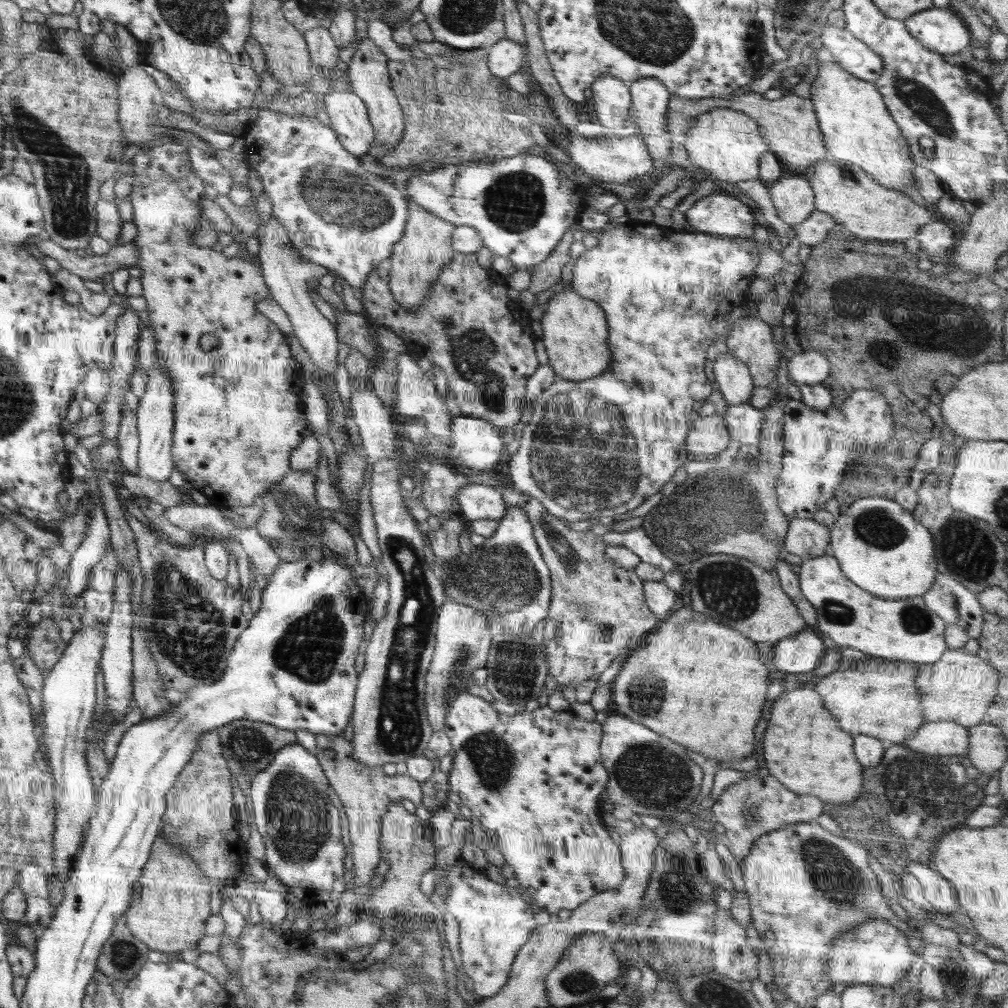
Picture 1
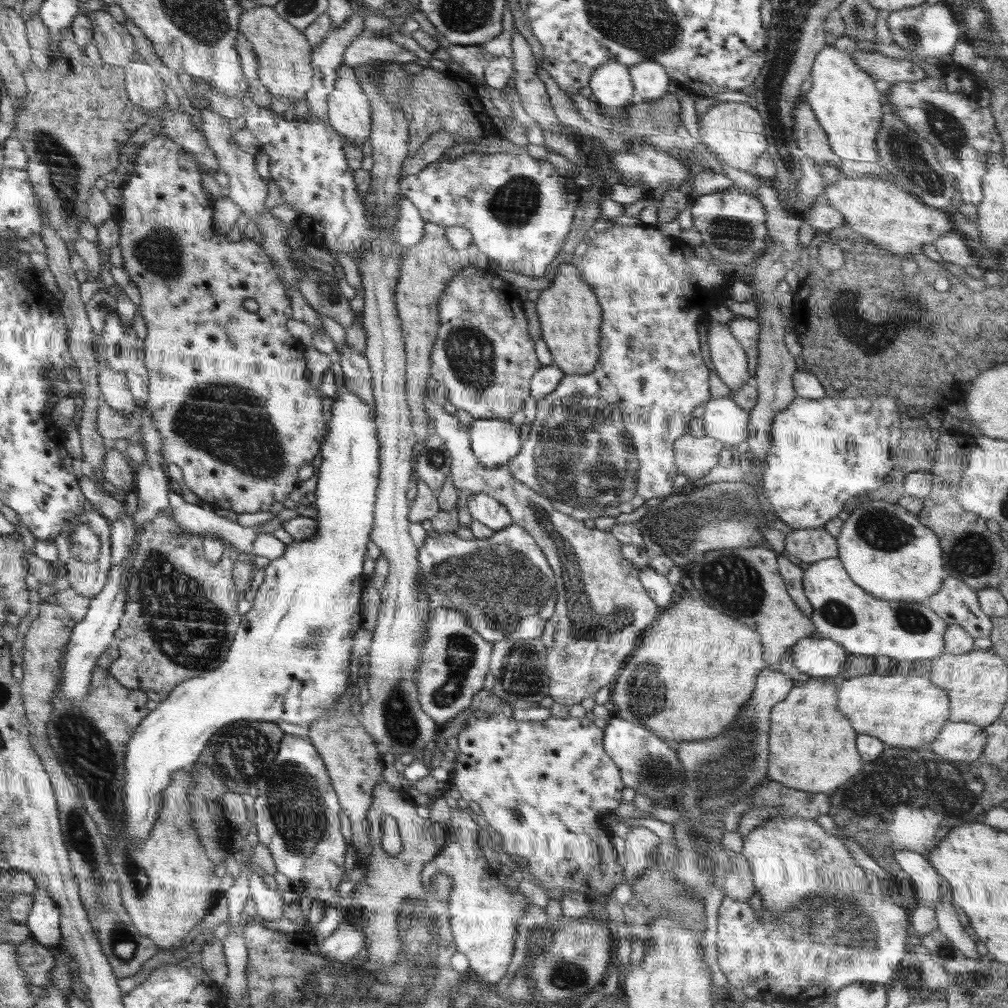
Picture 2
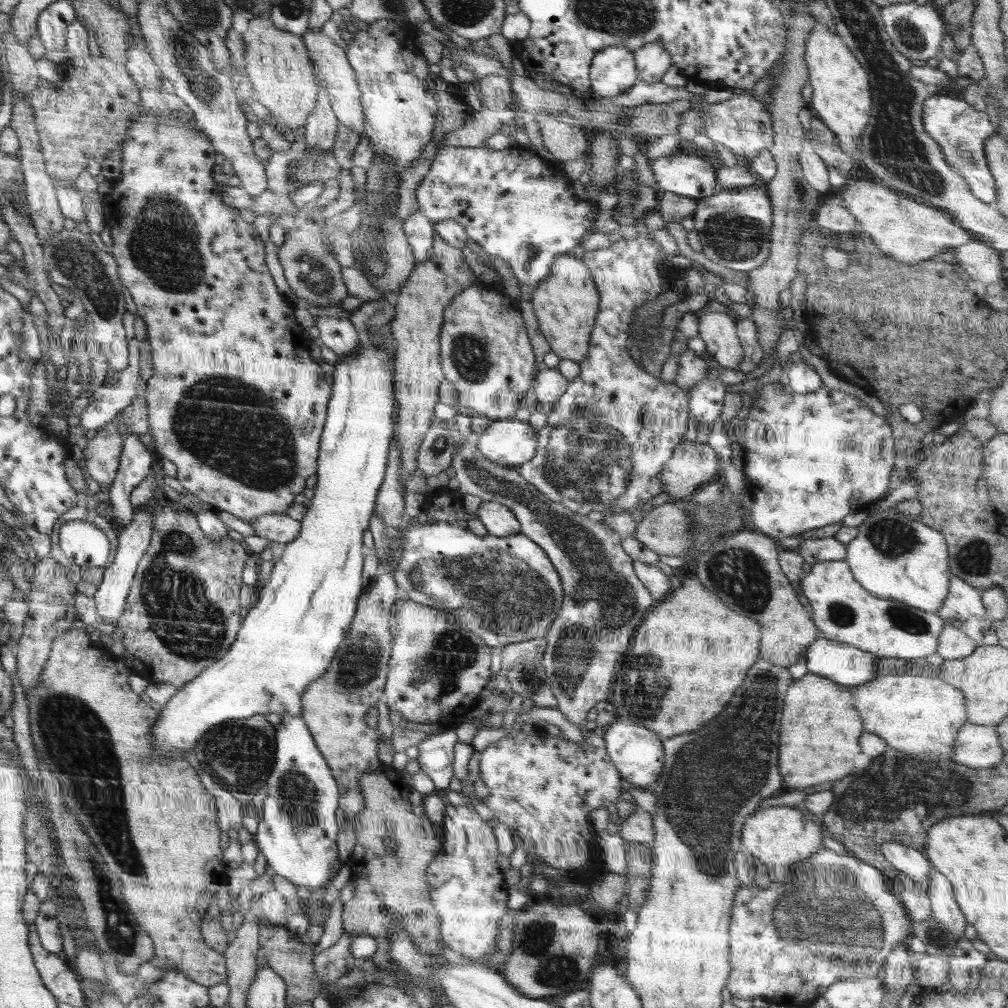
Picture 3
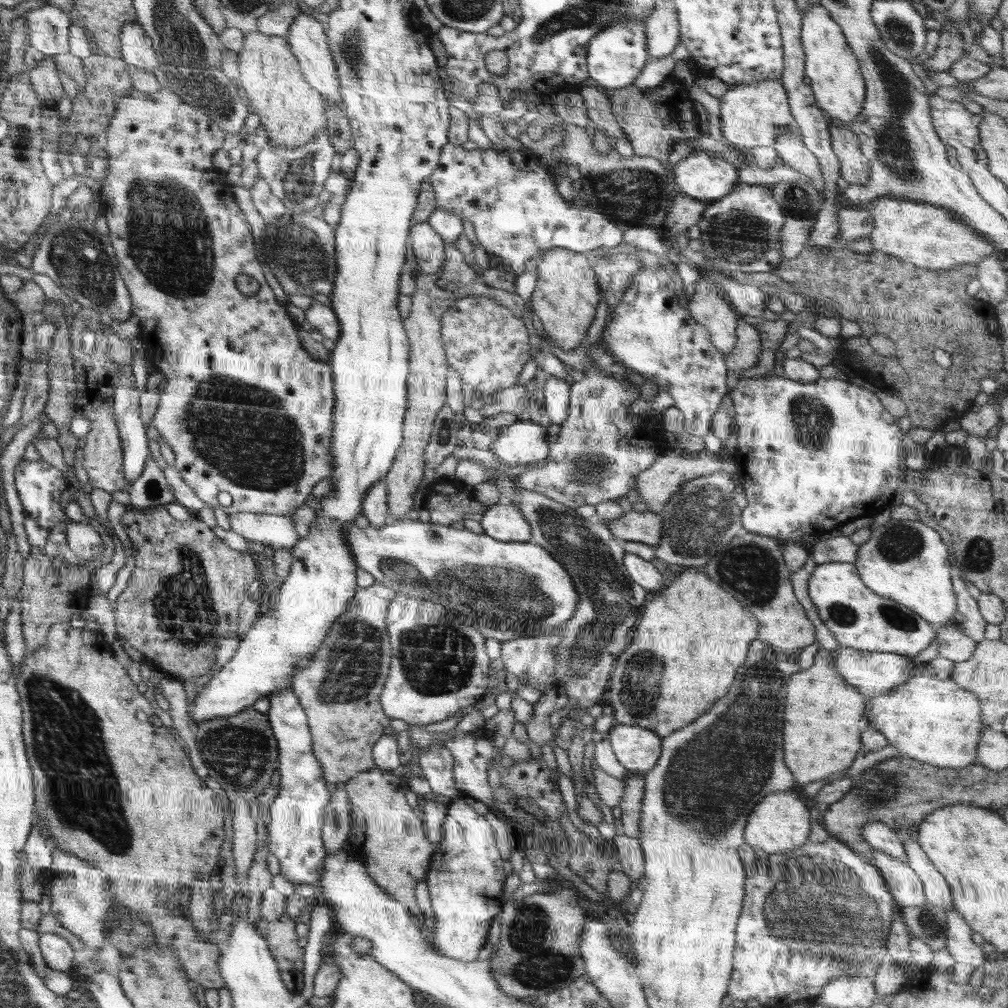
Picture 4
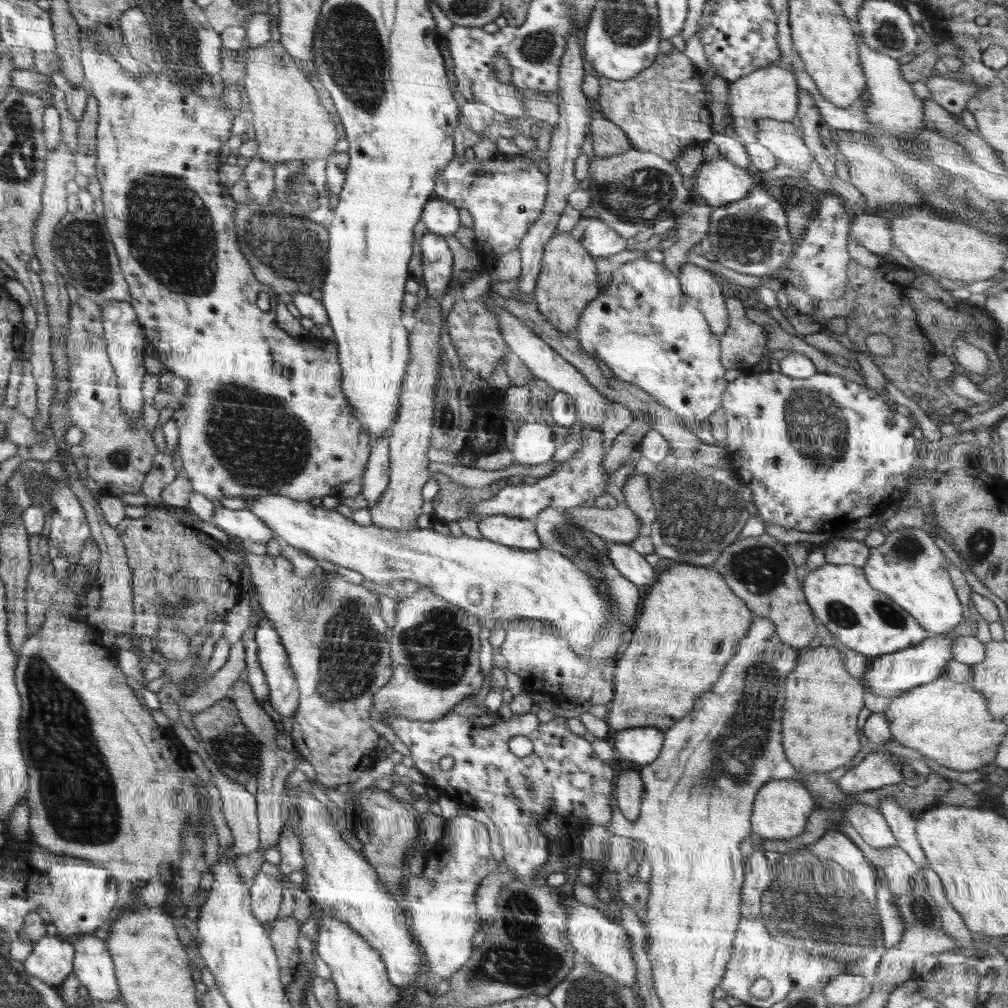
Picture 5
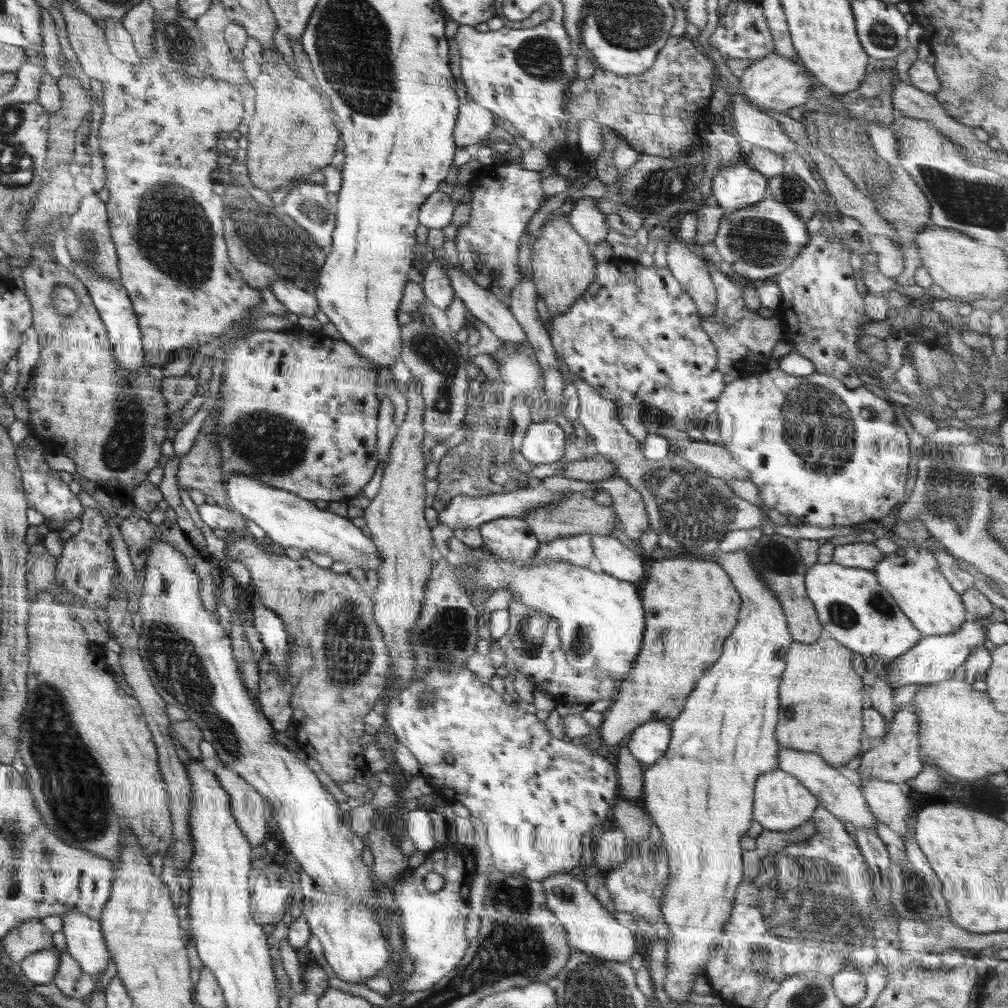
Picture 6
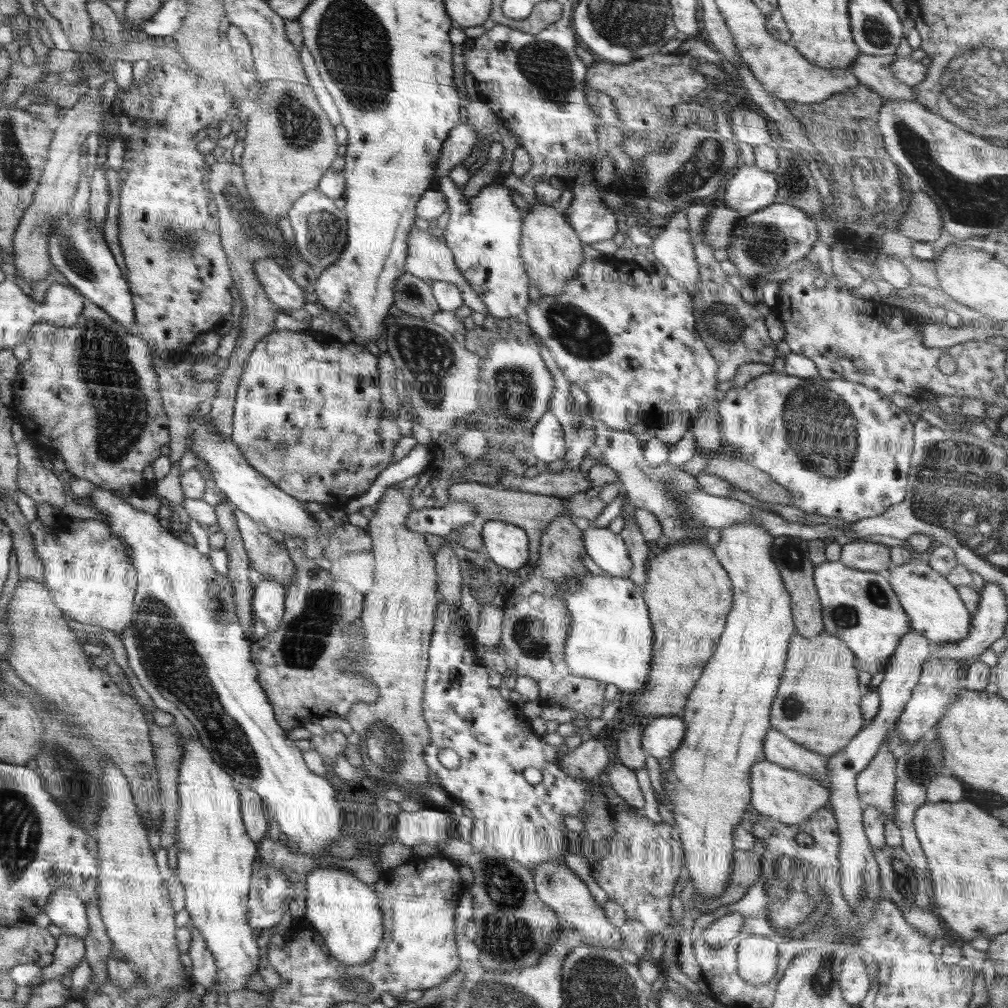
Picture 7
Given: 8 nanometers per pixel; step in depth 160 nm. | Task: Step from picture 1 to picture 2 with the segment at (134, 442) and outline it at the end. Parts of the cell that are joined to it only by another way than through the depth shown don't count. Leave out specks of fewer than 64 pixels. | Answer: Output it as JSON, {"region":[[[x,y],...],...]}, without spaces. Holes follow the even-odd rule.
{"region":[[[104,363],[99,366],[99,389],[103,404],[120,411],[127,419],[138,407],[130,392],[127,376],[121,372],[114,372]]]}

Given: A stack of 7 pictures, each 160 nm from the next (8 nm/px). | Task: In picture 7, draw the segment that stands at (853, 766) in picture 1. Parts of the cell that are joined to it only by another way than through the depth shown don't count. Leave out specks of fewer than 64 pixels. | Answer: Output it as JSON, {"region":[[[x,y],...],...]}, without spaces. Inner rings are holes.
{"region":[[[824,632],[814,638],[805,638],[796,633],[788,647],[784,680],[778,686],[778,694],[770,708],[770,724],[794,742],[822,756],[831,757],[840,752],[866,725],[858,706],[865,692],[865,688],[858,681],[858,672],[855,654],[840,638]]]}

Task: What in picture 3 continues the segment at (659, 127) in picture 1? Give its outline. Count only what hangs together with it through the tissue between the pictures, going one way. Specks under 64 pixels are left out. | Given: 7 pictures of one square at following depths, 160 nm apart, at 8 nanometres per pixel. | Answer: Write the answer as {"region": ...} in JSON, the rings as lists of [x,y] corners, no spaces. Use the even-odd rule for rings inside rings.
{"region":[[[644,44],[640,50],[634,53],[636,76],[638,81],[644,84],[656,84],[660,82],[672,65],[670,54],[660,44]]]}

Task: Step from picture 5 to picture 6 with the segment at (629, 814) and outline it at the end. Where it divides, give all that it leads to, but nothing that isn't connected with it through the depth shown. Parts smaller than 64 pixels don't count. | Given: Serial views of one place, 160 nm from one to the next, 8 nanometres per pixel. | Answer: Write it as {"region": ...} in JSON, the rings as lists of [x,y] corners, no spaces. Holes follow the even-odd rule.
{"region":[[[623,746],[618,754],[617,779],[619,781],[618,798],[632,801],[643,794],[644,765]]]}

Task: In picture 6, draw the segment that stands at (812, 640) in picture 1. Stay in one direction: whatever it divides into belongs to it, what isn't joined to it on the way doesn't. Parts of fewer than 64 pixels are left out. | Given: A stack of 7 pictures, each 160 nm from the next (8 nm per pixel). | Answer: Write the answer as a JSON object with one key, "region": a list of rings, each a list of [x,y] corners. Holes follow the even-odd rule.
{"region":[[[969,617],[963,626],[956,632],[948,635],[935,635],[921,639],[908,652],[899,656],[891,666],[890,670],[883,674],[886,684],[896,689],[906,684],[924,684],[938,683],[948,681],[952,678],[954,670],[958,668],[968,658],[968,655],[975,648],[984,646],[987,640],[986,626],[990,624],[989,619],[984,618],[980,622],[977,619]]]}

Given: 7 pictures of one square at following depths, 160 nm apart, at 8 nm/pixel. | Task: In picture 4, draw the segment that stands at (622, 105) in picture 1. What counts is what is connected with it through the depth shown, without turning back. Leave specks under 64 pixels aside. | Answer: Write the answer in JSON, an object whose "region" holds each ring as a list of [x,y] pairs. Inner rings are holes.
{"region":[[[644,20],[632,22],[612,22],[602,28],[588,46],[587,72],[600,89],[622,89],[633,85],[640,75],[644,64],[649,62],[646,52]]]}

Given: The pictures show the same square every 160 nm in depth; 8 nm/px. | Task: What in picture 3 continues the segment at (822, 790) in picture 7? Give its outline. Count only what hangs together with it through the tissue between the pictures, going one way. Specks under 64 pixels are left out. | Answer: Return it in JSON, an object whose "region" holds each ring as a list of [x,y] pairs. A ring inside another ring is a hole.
{"region":[[[784,805],[754,811],[744,823],[741,841],[744,848],[756,858],[759,873],[768,872],[772,883],[781,883],[789,879],[790,867],[794,863],[821,851],[825,834],[824,828],[814,823],[799,808]]]}

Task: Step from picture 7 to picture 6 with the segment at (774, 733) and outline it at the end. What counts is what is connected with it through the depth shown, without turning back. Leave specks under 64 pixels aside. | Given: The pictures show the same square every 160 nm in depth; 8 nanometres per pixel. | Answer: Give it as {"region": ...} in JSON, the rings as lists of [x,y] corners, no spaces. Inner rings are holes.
{"region":[[[778,748],[778,769],[794,776],[800,781],[816,798],[820,807],[824,807],[836,818],[842,821],[852,822],[856,829],[874,829],[877,818],[872,814],[869,804],[866,802],[860,787],[845,778],[837,767],[827,763],[816,752],[798,752],[792,748]]]}

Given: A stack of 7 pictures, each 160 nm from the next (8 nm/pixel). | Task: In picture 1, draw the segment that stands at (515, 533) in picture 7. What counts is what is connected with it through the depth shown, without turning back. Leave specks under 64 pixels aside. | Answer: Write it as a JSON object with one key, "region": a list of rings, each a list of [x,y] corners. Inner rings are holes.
{"region":[[[467,484],[458,489],[456,498],[460,506],[460,515],[468,522],[476,520],[502,521],[506,504],[502,493],[486,484]]]}

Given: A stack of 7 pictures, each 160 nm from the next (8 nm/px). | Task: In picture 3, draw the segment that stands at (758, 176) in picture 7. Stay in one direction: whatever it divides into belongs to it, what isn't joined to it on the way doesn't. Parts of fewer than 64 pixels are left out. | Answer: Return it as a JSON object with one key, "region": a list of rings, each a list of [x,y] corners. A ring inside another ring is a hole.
{"region":[[[679,153],[648,160],[648,165],[656,180],[652,188],[659,192],[673,192],[697,200],[715,193],[717,169],[706,157]]]}

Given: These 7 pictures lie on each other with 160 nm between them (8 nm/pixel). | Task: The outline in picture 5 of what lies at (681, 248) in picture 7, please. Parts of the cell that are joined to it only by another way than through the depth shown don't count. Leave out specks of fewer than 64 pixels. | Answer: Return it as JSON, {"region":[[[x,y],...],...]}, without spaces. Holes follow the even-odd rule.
{"region":[[[690,262],[682,265],[677,277],[681,282],[682,293],[696,302],[711,332],[720,337],[729,325],[721,280],[711,271]]]}

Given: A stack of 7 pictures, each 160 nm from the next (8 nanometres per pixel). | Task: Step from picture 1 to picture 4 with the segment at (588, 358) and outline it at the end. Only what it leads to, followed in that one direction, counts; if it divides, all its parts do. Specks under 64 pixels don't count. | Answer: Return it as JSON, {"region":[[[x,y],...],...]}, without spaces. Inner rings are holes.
{"region":[[[558,247],[544,252],[537,263],[538,280],[532,294],[532,308],[550,340],[564,350],[572,350],[586,343],[586,332],[601,301],[597,276],[589,263],[589,256]]]}

